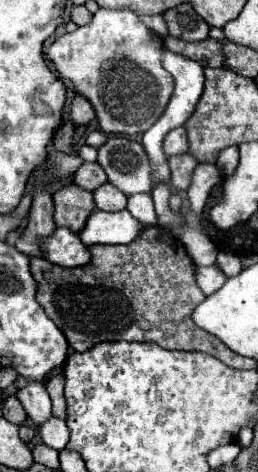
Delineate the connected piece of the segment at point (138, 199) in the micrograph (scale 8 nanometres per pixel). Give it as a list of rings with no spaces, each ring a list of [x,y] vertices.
[[[135,193],[127,197],[127,209],[129,213],[143,225],[155,225],[157,217],[155,217],[155,209],[153,209],[153,199],[149,193]]]

